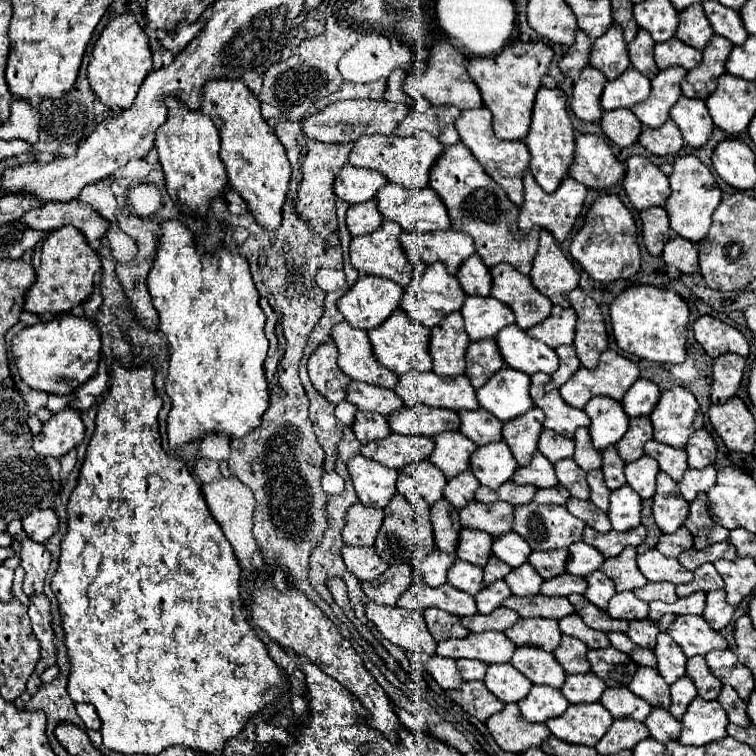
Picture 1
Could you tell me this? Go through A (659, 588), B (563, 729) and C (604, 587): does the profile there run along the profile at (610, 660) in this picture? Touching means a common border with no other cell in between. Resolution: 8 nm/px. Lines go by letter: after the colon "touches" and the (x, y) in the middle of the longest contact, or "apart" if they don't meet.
A: apart
B: apart
C: apart

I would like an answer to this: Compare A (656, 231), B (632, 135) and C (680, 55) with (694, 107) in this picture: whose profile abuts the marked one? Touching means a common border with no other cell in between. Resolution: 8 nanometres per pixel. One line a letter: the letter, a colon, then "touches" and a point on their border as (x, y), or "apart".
A: apart
B: apart
C: apart

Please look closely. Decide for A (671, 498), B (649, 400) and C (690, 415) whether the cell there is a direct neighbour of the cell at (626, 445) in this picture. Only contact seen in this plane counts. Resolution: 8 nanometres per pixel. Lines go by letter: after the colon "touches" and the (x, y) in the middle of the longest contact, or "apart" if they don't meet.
A: apart
B: touches (639, 416)
C: touches (652, 426)

